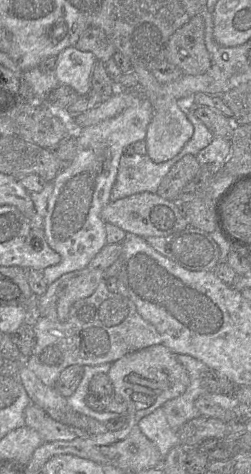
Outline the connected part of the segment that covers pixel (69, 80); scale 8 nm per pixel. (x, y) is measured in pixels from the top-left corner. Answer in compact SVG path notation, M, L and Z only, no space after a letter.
M74 46L61 51L57 56L56 77L59 84L72 87L79 96L91 88L91 72L97 58L92 52L80 51Z

